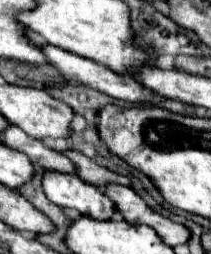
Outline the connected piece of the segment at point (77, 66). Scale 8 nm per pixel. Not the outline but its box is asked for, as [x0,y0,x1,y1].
[38,44,154,102]

